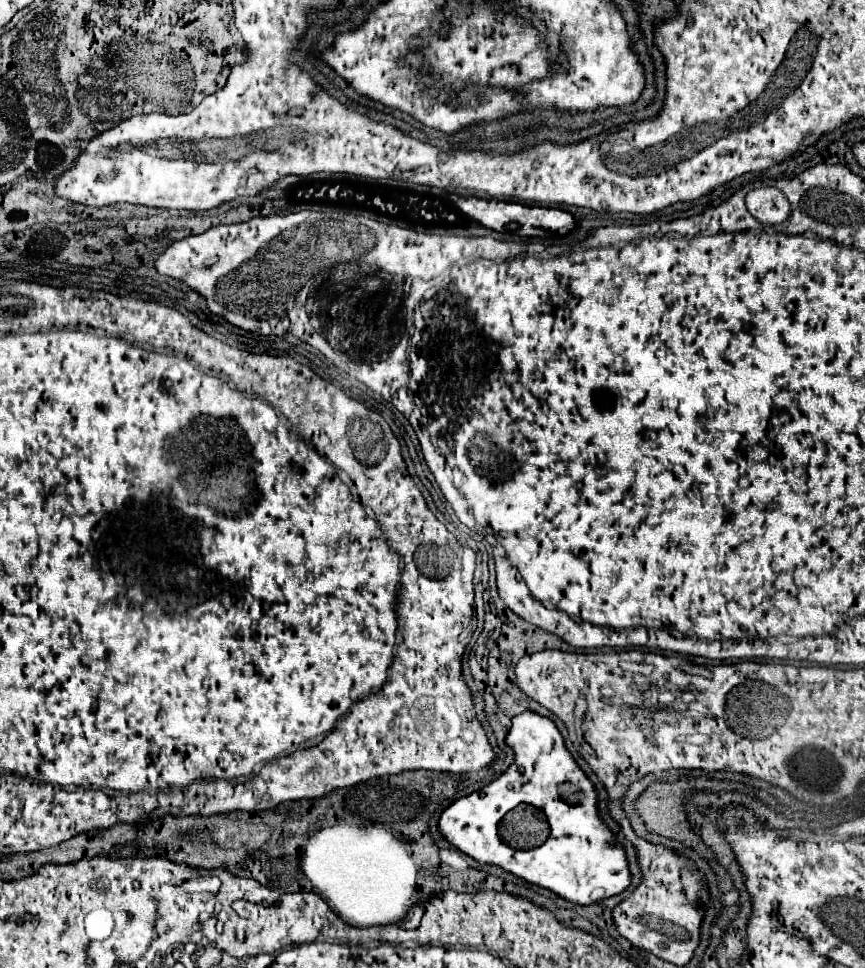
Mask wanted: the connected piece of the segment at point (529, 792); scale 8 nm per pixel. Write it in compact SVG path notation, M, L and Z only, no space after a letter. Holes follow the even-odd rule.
M527 710L527 712L523 712L523 714L519 714L519 716L515 716L515 718L513 718L513 726L511 726L511 730L509 730L509 734L507 734L507 744L509 744L509 746L511 746L511 748L513 748L513 752L515 752L515 762L513 762L513 764L511 764L511 766L509 766L509 768L507 768L507 772L503 772L503 774L501 774L501 776L499 776L499 778L497 778L497 780L493 780L493 782L491 782L491 784L489 784L489 786L485 786L485 788L483 788L483 790L479 790L479 792L473 792L473 794L469 794L469 796L463 796L463 798L459 798L459 800L457 800L457 802L453 802L453 804L451 804L451 806L449 806L449 808L447 808L447 810L445 810L445 812L443 812L443 814L441 814L441 820L439 820L439 832L441 832L441 834L443 834L443 836L445 836L445 838L447 838L447 840L449 840L449 844L453 844L453 846L455 846L455 848L459 848L459 850L461 850L461 852L465 852L465 854L467 854L467 856L471 856L471 858L475 858L475 860L477 860L477 862L487 862L487 864L497 864L497 866L501 866L501 868L503 868L503 870L507 870L507 872L511 872L511 874L515 874L515 876L519 876L519 878L525 878L525 880L527 880L527 882L531 882L531 884L537 884L537 886L543 886L543 888L547 888L547 890L551 890L551 892L555 892L555 894L557 894L557 896L561 896L561 898L565 898L565 900L569 900L569 902L575 902L575 904L583 904L583 906L585 906L585 904L593 904L593 902L601 902L601 900L605 900L605 898L609 898L609 896L615 896L615 894L621 894L621 892L623 892L623 890L627 890L627 888L629 888L629 886L631 886L631 878L633 878L633 876L631 876L631 872L629 872L629 862L627 862L627 856L625 856L625 850L623 850L623 846L621 846L621 844L619 844L619 842L615 842L615 834L613 834L613 830L611 830L611 828L609 828L609 826L607 826L607 824L605 824L605 820L603 820L603 818L601 818L601 812L599 812L599 806L597 806L597 788L595 788L595 786L593 786L593 782L591 782L591 780L589 780L589 778L587 778L587 774L585 774L585 772L583 772L583 770L581 770L581 766L579 766L579 764L577 764L577 760L575 760L575 758L573 758L573 756L571 756L571 752L569 752L569 750L567 750L567 746L565 746L565 740L563 740L563 736L561 736L561 732L559 732L559 728L557 728L557 724L555 724L555 722L553 722L553 720L551 720L551 718L547 718L547 716L541 716L541 714L537 714L537 712L531 712L531 710ZM519 804L531 804L531 806L535 806L535 808L539 808L539 810L541 810L541 812L543 812L543 814L545 814L545 818L547 818L547 822L549 822L549 830L551 830L551 834L549 834L549 838L547 838L547 840L545 840L545 842L543 842L543 844L537 844L537 842L531 842L531 834L529 834L529 832L527 832L527 828L525 828L525 830L523 830L523 826L521 826L521 836L519 836L519 838L517 838L517 840L519 840L519 842L521 842L521 844L517 844L517 846L515 846L515 844L511 844L511 842L509 842L509 838L503 838L503 828L501 828L501 826L503 826L503 820L505 820L505 818L507 818L507 814L509 814L509 812L511 812L511 810L513 810L513 808L515 808L515 806L519 806Z

